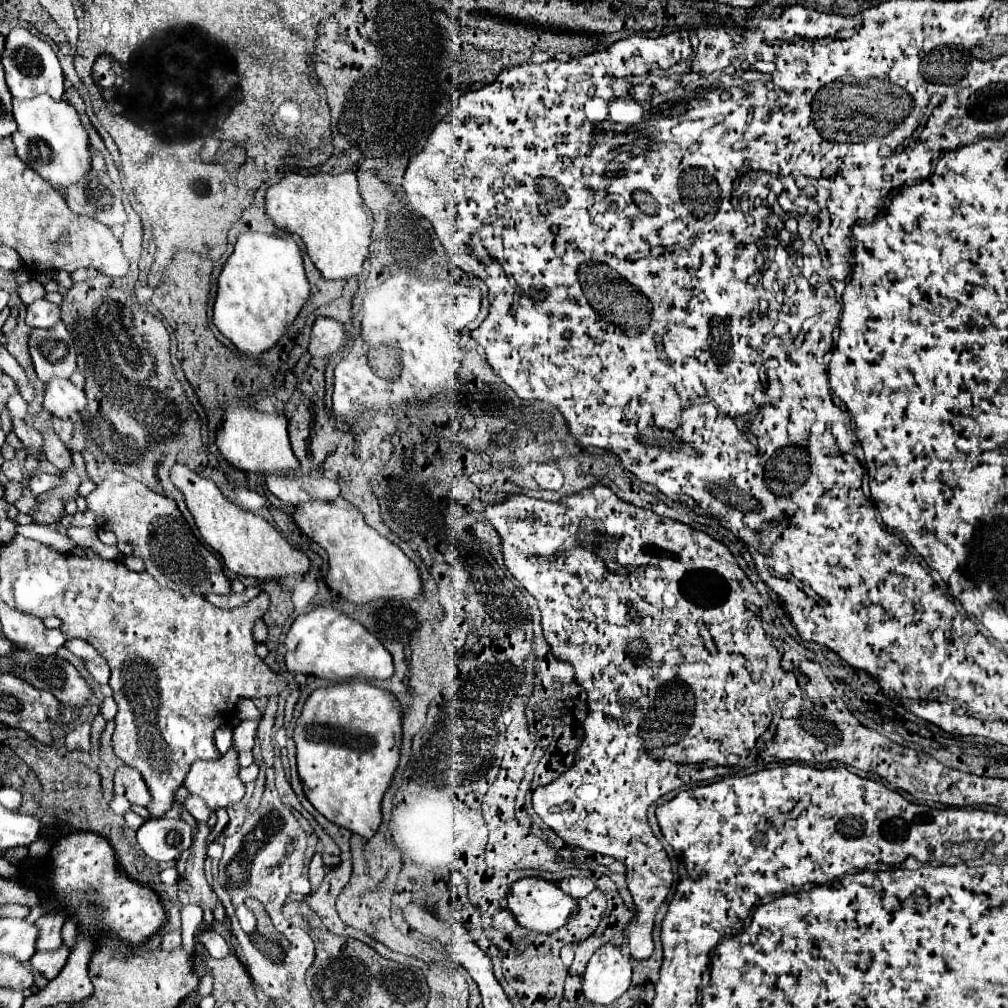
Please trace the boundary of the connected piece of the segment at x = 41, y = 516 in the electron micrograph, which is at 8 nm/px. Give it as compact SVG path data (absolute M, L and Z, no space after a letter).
M48 498L48 500L38 504L38 512L32 512L32 518L40 524L60 522L62 508L64 508L64 502L60 498Z

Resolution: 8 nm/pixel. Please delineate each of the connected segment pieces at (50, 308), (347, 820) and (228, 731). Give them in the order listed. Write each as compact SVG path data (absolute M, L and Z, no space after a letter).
M36 300L26 310L26 324L30 328L52 328L60 320L60 306L48 300Z
M352 680L318 688L294 728L298 776L312 806L330 822L372 838L380 826L380 804L400 760L402 706L392 692Z
M220 726L214 732L214 736L216 736L216 746L218 746L220 754L226 754L228 748L232 746L232 728L230 726Z

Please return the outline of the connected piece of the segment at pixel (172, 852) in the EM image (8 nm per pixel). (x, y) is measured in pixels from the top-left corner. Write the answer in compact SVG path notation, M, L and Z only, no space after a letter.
M154 818L146 820L138 828L138 844L140 848L156 862L170 862L178 860L180 854L192 844L190 826L178 818Z

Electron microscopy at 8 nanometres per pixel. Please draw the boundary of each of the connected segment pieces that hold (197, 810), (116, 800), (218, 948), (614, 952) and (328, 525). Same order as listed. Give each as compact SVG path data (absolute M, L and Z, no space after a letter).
M190 794L190 796L186 798L184 806L186 806L186 810L196 818L196 822L206 824L206 820L208 820L208 816L210 816L210 808L206 808L206 804L202 804L202 800L198 800L198 796Z
M114 795L110 807L116 814L123 816L131 810L131 803L123 796Z
M202 930L198 934L198 940L204 944L204 948L208 950L208 954L212 958L224 958L224 956L230 954L230 948L228 948L226 940L218 932L214 932L214 930Z
M612 942L600 946L584 972L584 996L594 1004L608 1004L620 998L632 978L632 956Z
M344 498L334 502L308 502L296 508L294 522L298 528L328 552L330 570L326 584L352 604L370 604L380 598L418 600L422 580L416 564L388 538L370 528L362 512Z

